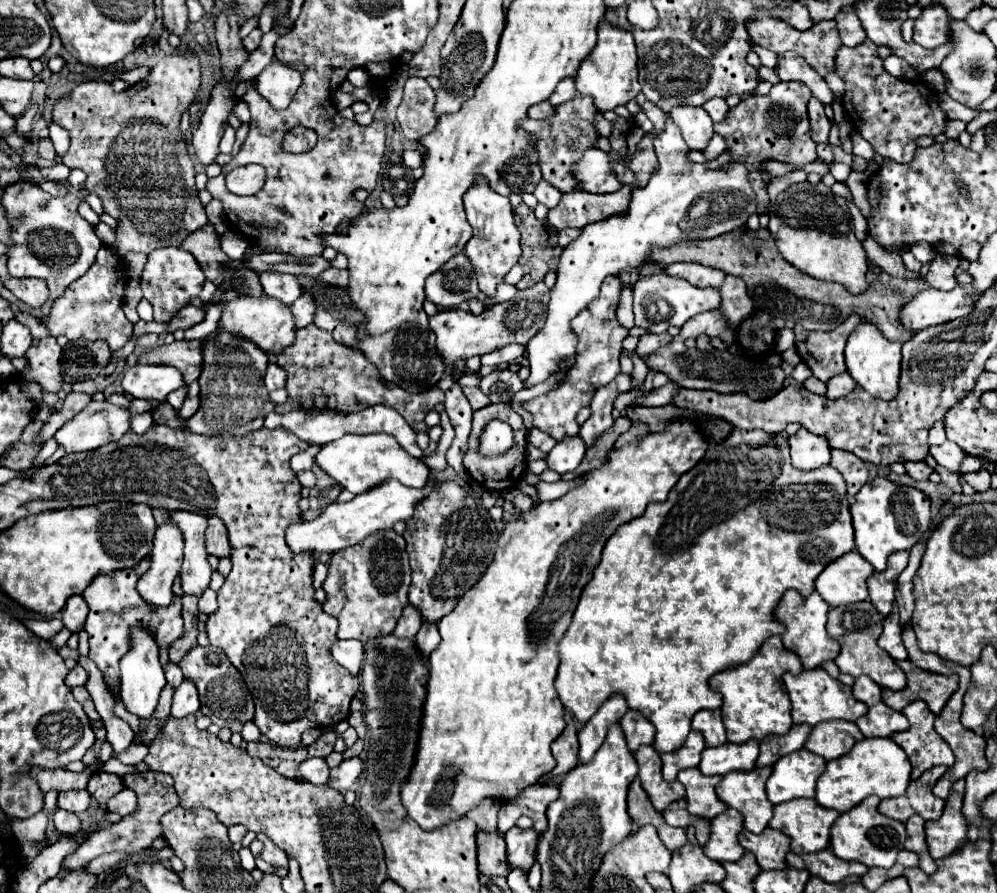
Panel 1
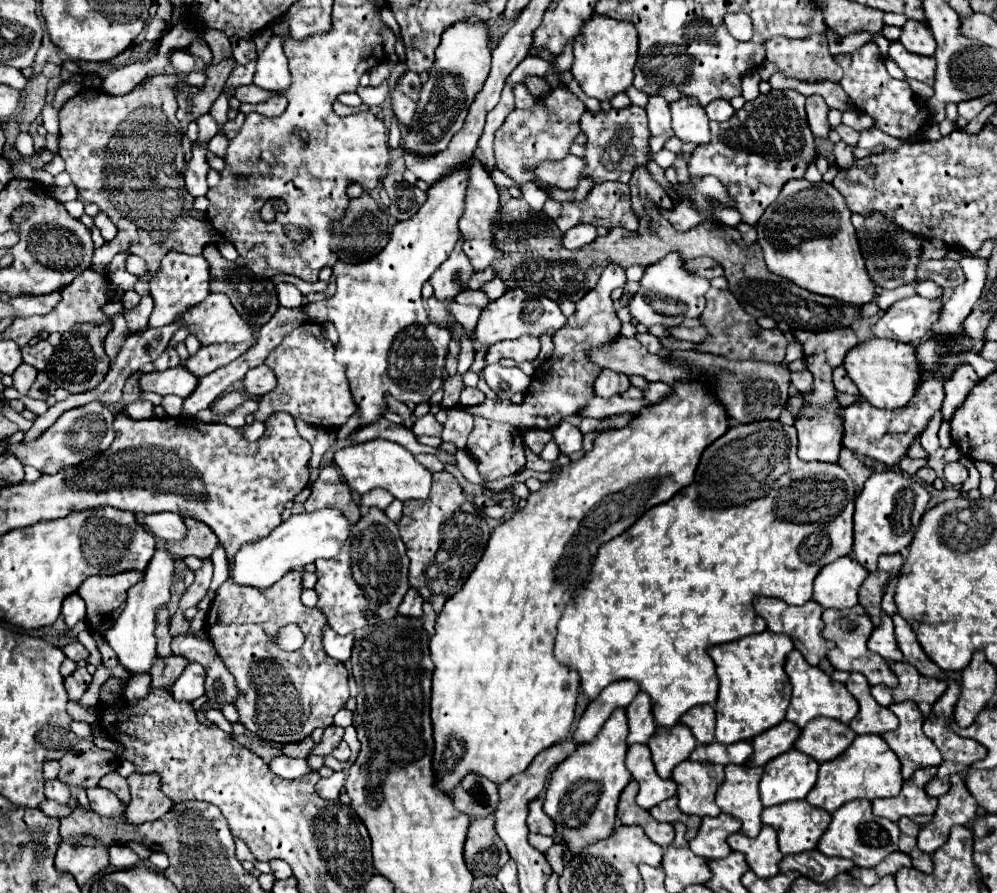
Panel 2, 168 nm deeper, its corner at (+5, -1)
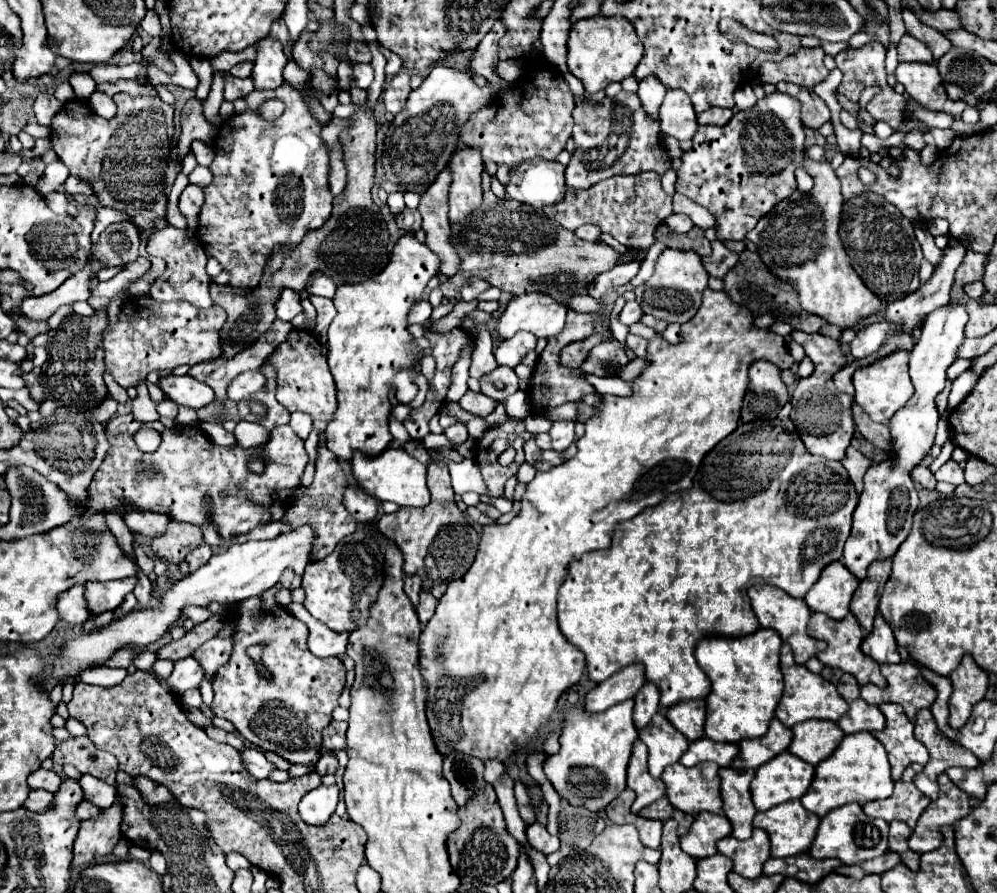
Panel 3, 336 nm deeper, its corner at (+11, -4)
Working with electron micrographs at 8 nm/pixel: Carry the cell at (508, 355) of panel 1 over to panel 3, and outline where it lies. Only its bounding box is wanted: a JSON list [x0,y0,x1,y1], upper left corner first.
[495,331,537,367]

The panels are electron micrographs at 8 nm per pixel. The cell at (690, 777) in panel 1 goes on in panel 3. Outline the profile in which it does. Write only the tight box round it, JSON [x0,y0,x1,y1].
[661,762,721,815]

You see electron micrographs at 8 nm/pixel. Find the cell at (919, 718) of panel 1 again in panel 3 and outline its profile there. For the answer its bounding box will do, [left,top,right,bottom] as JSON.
[875,703,929,781]

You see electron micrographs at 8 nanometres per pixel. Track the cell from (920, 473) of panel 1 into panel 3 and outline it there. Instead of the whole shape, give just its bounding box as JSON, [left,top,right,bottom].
[911,465,935,489]

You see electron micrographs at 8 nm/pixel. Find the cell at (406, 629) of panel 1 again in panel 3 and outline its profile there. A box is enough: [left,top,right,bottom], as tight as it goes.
[405,575,421,607]

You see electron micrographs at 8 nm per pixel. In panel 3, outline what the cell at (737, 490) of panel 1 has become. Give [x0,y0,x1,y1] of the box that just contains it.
[557,419,857,709]

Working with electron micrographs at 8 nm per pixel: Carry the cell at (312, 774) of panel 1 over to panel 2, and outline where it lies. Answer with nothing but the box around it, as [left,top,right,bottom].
[269,754,311,778]

